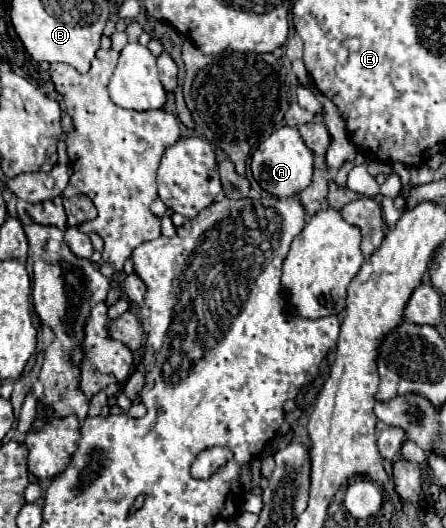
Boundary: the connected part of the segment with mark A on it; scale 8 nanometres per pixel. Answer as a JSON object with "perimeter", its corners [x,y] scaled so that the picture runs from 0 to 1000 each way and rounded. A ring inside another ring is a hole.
{"perimeter":[[[632,239],[628,246],[610,250],[601,265],[592,265],[574,288],[565,292],[565,333],[583,348],[587,360],[605,364],[610,371],[650,375],[664,364],[677,364],[695,345],[704,330],[704,292],[686,280],[677,269],[677,258],[668,242]]]}

